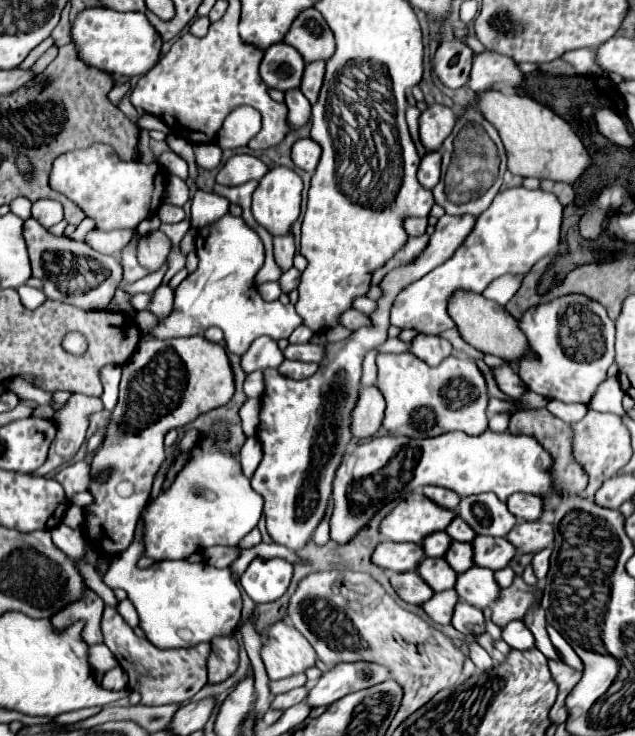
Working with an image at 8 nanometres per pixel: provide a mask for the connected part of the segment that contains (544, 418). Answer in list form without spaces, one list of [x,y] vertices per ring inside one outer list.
[[[539,408],[539,410],[525,410],[525,412],[515,412],[513,418],[511,418],[511,424],[509,424],[509,432],[513,434],[527,434],[527,436],[533,436],[537,438],[545,450],[551,452],[553,456],[553,478],[557,484],[557,488],[561,488],[565,494],[581,494],[585,488],[587,488],[587,472],[583,472],[583,466],[575,460],[573,456],[573,444],[571,444],[571,426],[565,424],[563,420],[555,418],[547,408]]]

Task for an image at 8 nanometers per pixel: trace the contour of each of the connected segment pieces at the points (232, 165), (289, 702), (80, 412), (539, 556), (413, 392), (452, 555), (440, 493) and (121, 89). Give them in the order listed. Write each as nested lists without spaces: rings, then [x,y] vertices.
[[[235,154],[231,156],[217,174],[217,184],[223,186],[239,186],[249,180],[259,180],[267,172],[267,166],[251,154]]]
[[[303,686],[303,688],[295,688],[295,690],[291,690],[291,692],[285,692],[285,694],[275,696],[273,702],[271,702],[271,708],[285,710],[285,708],[289,708],[289,706],[293,706],[293,704],[303,702],[305,696],[307,696],[307,688],[305,688],[305,686]]]
[[[73,394],[69,402],[59,412],[55,412],[55,424],[59,424],[55,448],[49,448],[45,464],[31,472],[31,476],[45,476],[57,466],[61,466],[65,460],[73,458],[87,432],[87,416],[101,410],[103,410],[101,398]]]
[[[545,548],[533,556],[533,570],[539,580],[543,580],[549,570],[549,556],[551,556],[551,548]]]
[[[379,354],[377,356],[377,382],[375,386],[387,400],[383,428],[393,434],[409,436],[409,438],[433,438],[445,432],[461,430],[469,436],[479,436],[487,430],[487,392],[485,392],[485,378],[479,372],[477,364],[471,360],[461,360],[455,356],[445,358],[439,366],[431,368],[415,354]]]
[[[455,542],[455,544],[451,544],[451,548],[449,548],[449,552],[445,554],[445,560],[451,564],[451,568],[455,570],[455,572],[467,572],[467,568],[471,568],[471,566],[475,566],[475,562],[473,562],[473,548],[471,548],[471,544],[463,544],[463,542]]]
[[[425,486],[423,494],[443,508],[457,508],[459,500],[461,500],[461,496],[455,496],[455,492],[447,490],[447,488],[439,488],[439,486]]]
[[[117,84],[117,86],[107,94],[107,98],[109,98],[115,106],[119,106],[119,104],[121,104],[121,100],[123,100],[123,96],[127,94],[127,90],[131,90],[131,86],[129,86],[129,84]]]

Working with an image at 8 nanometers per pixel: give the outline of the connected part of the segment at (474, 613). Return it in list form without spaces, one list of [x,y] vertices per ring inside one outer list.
[[[459,602],[455,606],[455,612],[453,612],[453,622],[451,622],[459,632],[463,632],[465,636],[471,636],[471,634],[483,634],[485,632],[485,616],[479,608],[471,606],[471,604],[463,604]]]

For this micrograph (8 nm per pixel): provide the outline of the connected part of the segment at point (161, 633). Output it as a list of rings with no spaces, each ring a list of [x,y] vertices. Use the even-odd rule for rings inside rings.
[[[137,540],[119,556],[113,558],[111,568],[105,572],[103,582],[109,588],[123,588],[129,600],[135,604],[141,620],[141,628],[147,634],[147,640],[159,648],[189,648],[199,642],[211,642],[213,636],[235,632],[241,620],[241,590],[231,578],[229,568],[219,570],[211,564],[189,564],[187,560],[163,560],[155,562],[151,568],[137,568]]]

